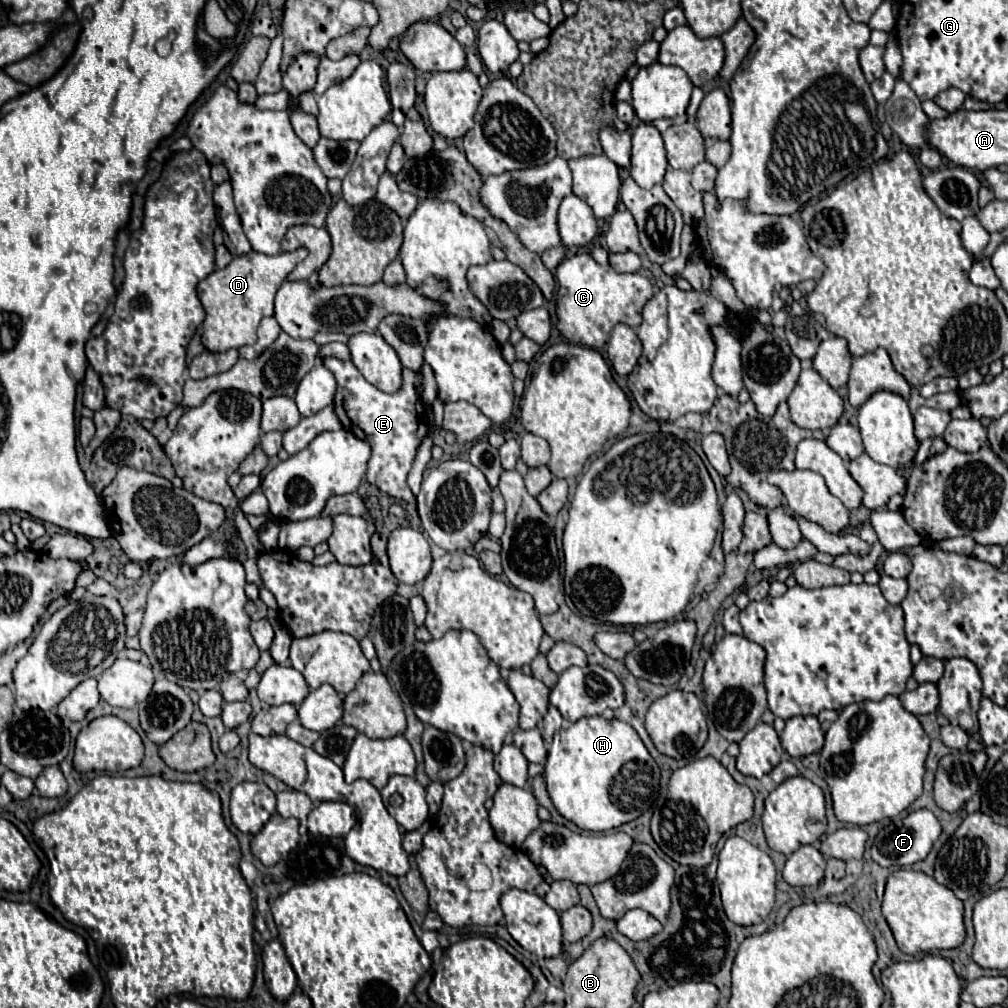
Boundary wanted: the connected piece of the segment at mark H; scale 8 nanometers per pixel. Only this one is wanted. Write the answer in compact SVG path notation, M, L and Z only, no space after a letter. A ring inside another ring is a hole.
M588 716L580 718L568 728L562 728L558 732L558 738L560 740L554 744L554 748L548 750L544 764L544 782L550 800L566 820L574 822L582 830L604 832L636 820L652 806L660 788L660 770L630 724L616 718L606 720L604 716Z

